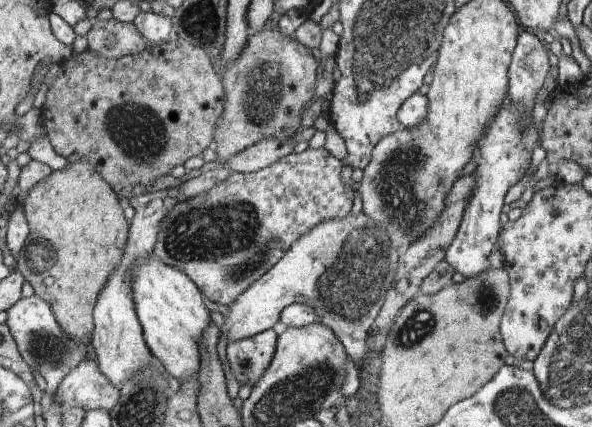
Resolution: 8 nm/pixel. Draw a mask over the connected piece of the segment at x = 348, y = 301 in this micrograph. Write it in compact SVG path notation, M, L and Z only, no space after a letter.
M366 213L349 214L344 219L330 219L316 227L312 227L286 252L270 271L261 277L248 291L238 297L236 303L229 305L230 312L225 317L225 322L219 329L226 335L228 345L240 339L254 337L275 327L280 327L282 312L295 303L313 306L320 321L326 327L332 328L338 339L344 344L347 354L352 359L360 379L361 387L368 385L366 367L370 359L370 345L368 345L369 330L373 328L375 319L381 313L382 306L386 303L386 295L394 287L396 271L401 253L392 247L391 239L386 229L378 227L374 219Z

